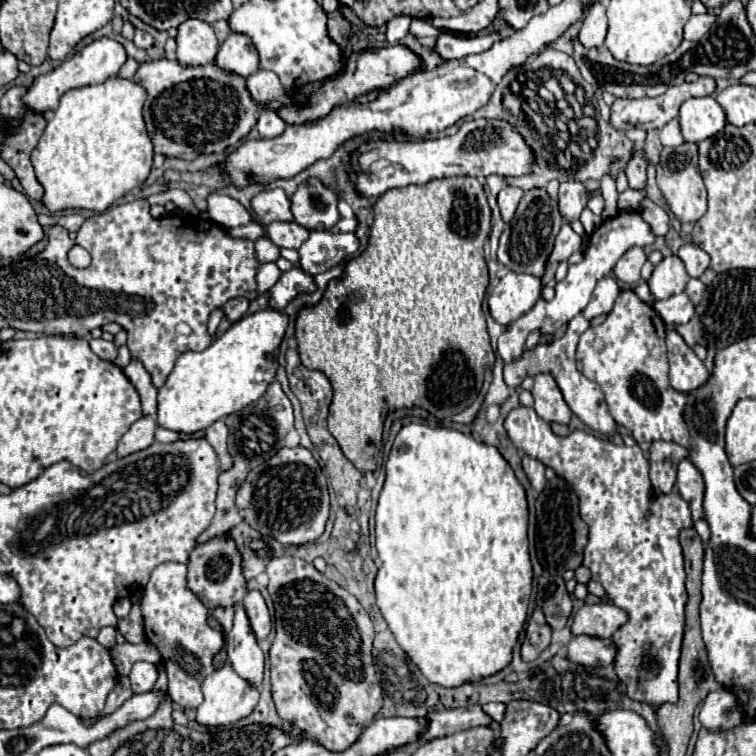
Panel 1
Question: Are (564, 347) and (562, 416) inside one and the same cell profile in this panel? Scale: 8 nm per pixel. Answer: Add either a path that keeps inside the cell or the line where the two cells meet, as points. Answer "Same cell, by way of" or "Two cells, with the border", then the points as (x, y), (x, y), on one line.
Two cells, with the border (534, 378), (542, 371), (550, 372), (554, 376), (558, 387), (560, 387), (568, 407), (572, 410), (573, 416)

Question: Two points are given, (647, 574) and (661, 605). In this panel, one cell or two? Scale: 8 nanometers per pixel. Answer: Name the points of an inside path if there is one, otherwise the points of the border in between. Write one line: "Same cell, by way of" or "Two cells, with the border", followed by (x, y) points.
Same cell, by way of (662, 601)

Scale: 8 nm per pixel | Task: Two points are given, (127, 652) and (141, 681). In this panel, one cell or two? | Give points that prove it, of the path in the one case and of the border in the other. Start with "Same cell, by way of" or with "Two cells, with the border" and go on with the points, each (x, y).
Two cells, with the border (129, 676), (130, 671), (134, 666), (134, 663), (137, 663), (138, 661), (147, 661), (158, 665)

